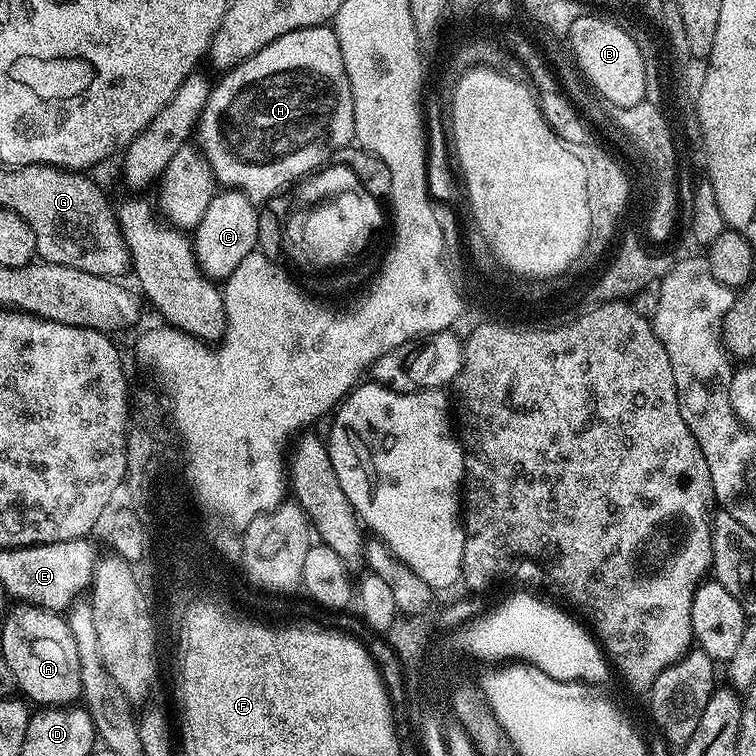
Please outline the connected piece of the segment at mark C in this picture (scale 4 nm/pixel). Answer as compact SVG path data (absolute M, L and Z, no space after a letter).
M220 190L213 195L210 206L206 206L206 214L202 214L202 222L198 222L194 230L196 260L209 280L227 280L230 274L234 274L234 270L238 270L238 262L242 262L242 258L257 251L256 239L260 236L260 216L256 212L259 212L257 205L242 192Z

